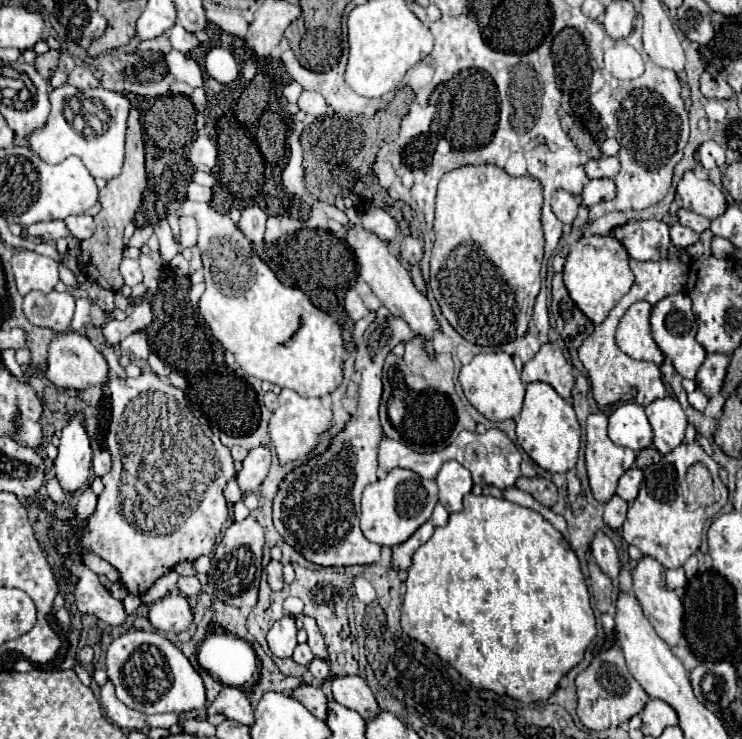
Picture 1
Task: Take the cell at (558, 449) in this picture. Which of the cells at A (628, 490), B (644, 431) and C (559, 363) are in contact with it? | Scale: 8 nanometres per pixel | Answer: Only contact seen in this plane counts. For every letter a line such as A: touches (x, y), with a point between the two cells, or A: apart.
A: apart
B: apart
C: touches (551, 387)

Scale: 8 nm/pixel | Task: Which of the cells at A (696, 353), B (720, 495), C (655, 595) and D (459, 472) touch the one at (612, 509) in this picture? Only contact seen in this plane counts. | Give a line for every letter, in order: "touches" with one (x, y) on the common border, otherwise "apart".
A: apart
B: touches (625, 518)
C: apart
D: apart

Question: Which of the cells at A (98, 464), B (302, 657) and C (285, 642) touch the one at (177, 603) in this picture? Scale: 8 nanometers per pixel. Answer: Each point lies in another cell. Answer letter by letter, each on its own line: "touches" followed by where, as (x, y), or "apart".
A: apart
B: apart
C: apart

